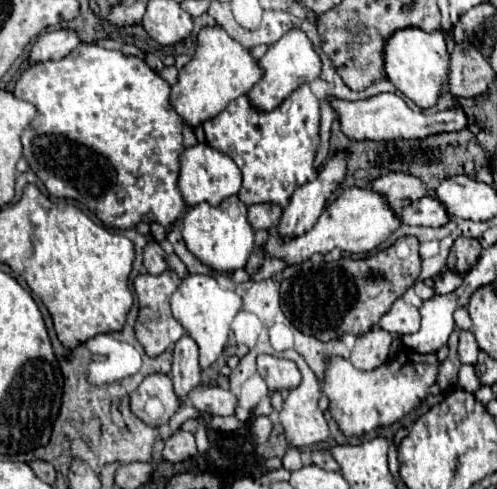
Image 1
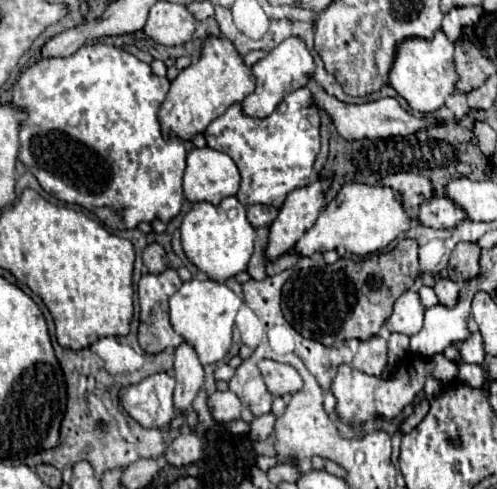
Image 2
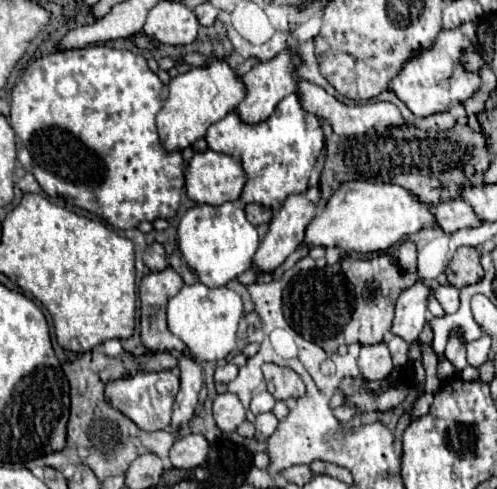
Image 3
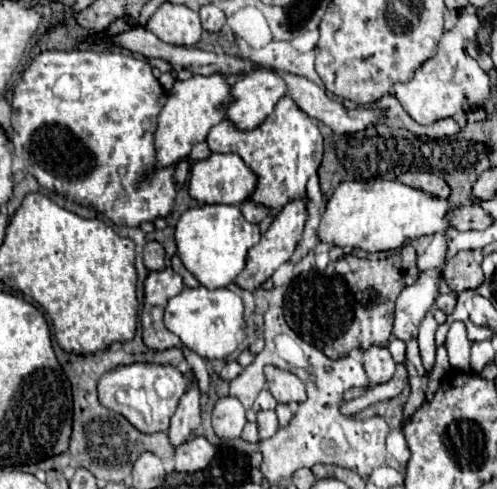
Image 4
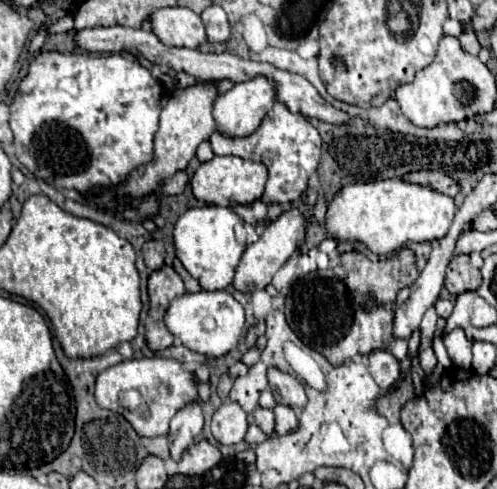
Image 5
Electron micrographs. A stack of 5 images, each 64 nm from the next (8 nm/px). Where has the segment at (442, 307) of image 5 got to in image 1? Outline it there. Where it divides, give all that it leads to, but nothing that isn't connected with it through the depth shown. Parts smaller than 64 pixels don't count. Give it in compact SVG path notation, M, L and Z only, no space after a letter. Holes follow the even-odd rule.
M446 270L442 274L438 274L434 278L434 292L436 294L450 294L452 290L456 290L460 284L462 284L462 276L458 272L452 272L452 270Z

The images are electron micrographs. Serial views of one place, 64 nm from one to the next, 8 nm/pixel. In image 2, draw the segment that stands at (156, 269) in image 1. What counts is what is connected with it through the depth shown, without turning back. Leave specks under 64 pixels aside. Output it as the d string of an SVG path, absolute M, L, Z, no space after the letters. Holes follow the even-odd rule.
M148 244L142 252L142 260L144 260L144 266L148 268L150 274L160 274L166 270L168 262L166 262L166 252L160 244Z

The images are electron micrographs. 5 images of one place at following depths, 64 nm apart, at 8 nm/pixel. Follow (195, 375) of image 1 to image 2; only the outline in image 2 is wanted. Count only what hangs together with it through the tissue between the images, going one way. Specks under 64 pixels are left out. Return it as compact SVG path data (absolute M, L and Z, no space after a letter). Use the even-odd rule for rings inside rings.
M182 342L176 348L174 378L176 378L174 406L176 406L176 412L184 412L186 408L192 406L204 382L204 368L196 356L196 350L188 342Z

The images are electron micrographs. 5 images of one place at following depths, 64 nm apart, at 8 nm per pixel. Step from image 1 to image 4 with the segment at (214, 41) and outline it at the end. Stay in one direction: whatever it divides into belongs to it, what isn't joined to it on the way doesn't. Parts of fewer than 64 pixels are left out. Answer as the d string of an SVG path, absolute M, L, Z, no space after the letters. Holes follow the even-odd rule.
M210 74L210 76L192 76L188 80L176 80L168 102L164 104L158 116L158 130L156 130L156 166L170 166L178 164L180 158L190 156L194 144L204 142L206 134L212 126L220 124L226 114L226 104L230 104L232 86L226 82L224 74Z

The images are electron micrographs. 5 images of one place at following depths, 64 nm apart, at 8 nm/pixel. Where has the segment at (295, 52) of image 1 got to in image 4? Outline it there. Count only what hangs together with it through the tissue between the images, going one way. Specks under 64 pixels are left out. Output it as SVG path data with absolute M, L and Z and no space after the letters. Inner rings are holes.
M256 68L236 82L234 102L226 106L226 118L240 130L252 130L264 122L276 102L286 96L284 78L270 68Z

